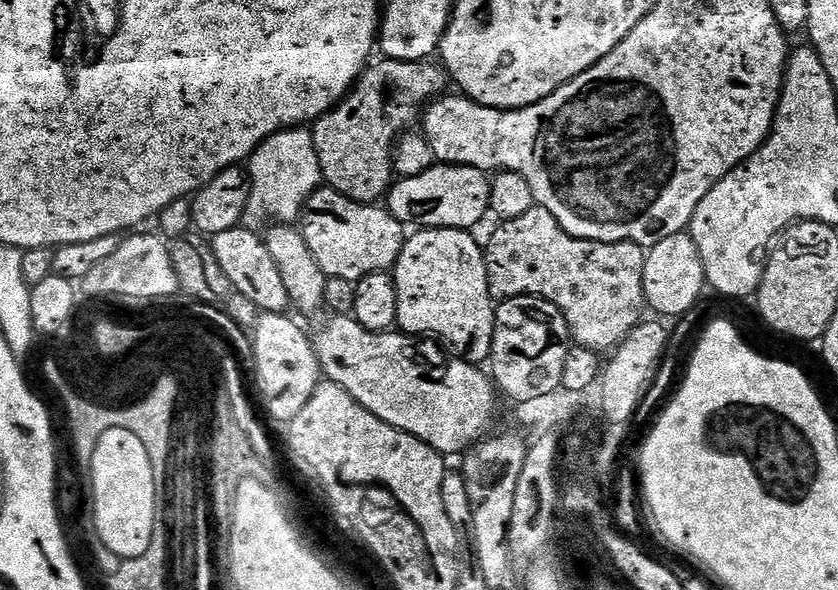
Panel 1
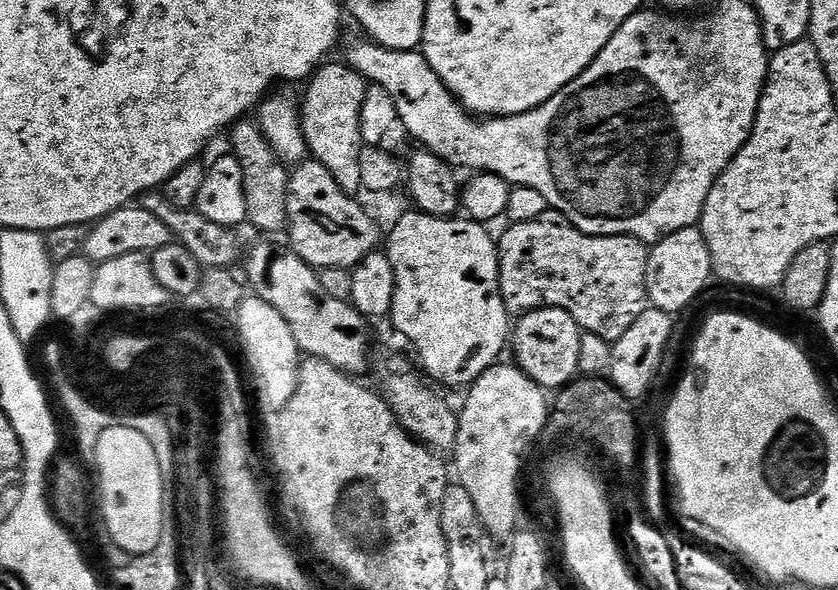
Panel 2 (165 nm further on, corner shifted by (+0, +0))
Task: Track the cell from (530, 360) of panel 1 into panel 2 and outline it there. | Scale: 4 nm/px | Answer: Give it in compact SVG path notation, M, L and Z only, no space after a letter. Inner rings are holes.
M536 308L525 312L515 321L510 332L510 352L516 355L514 364L543 390L559 390L577 379L578 350L582 346L582 329L566 310L561 308Z

